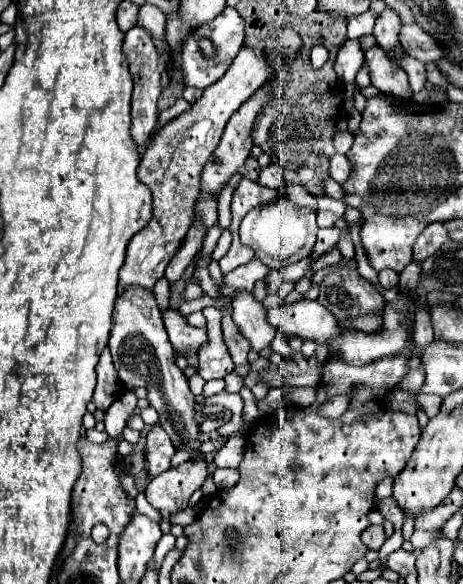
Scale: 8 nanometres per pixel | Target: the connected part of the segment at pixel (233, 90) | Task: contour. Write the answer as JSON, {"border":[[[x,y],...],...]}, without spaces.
{"border":[[[243,46],[229,70],[217,82],[213,82],[213,86],[205,88],[203,96],[187,112],[179,114],[155,132],[137,170],[137,178],[153,194],[153,216],[127,246],[125,264],[119,272],[119,294],[123,294],[129,286],[139,286],[153,292],[155,282],[163,278],[169,258],[179,250],[191,224],[193,206],[199,194],[199,174],[207,158],[217,148],[229,118],[263,86],[263,82],[269,78],[269,70],[271,66],[259,50],[249,50]]]}

